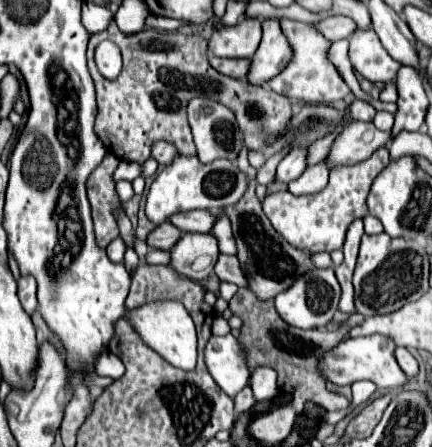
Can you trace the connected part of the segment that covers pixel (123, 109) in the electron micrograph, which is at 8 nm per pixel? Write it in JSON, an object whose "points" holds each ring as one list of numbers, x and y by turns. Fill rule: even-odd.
{"points":[[111,22,111,26,99,34,93,34,89,38,89,48,87,48,87,64,89,64,89,74,95,82,97,90,97,120,95,120,95,134,99,140,105,144,108,152,111,152,119,160,127,162,137,162,143,164,151,156,151,142,165,140,177,146,181,154,195,154,193,138,191,138,191,128,187,124,187,102,195,96,205,96,213,98,217,102,223,102,223,106,229,106,229,110,235,114,237,124,241,132,245,134,245,144,249,150,263,150,269,142,273,142,281,132,287,128,287,120,291,120,291,100,265,88,257,88,247,84,245,80,235,80,219,74,209,62,207,62,207,40,201,36,187,36,181,32,159,32,153,28,141,30,139,34,125,36,119,32,117,24],[101,40,111,40,121,48,123,54,123,72,115,82,107,82,105,78,99,76,95,62,93,62,93,50,97,42]]}

